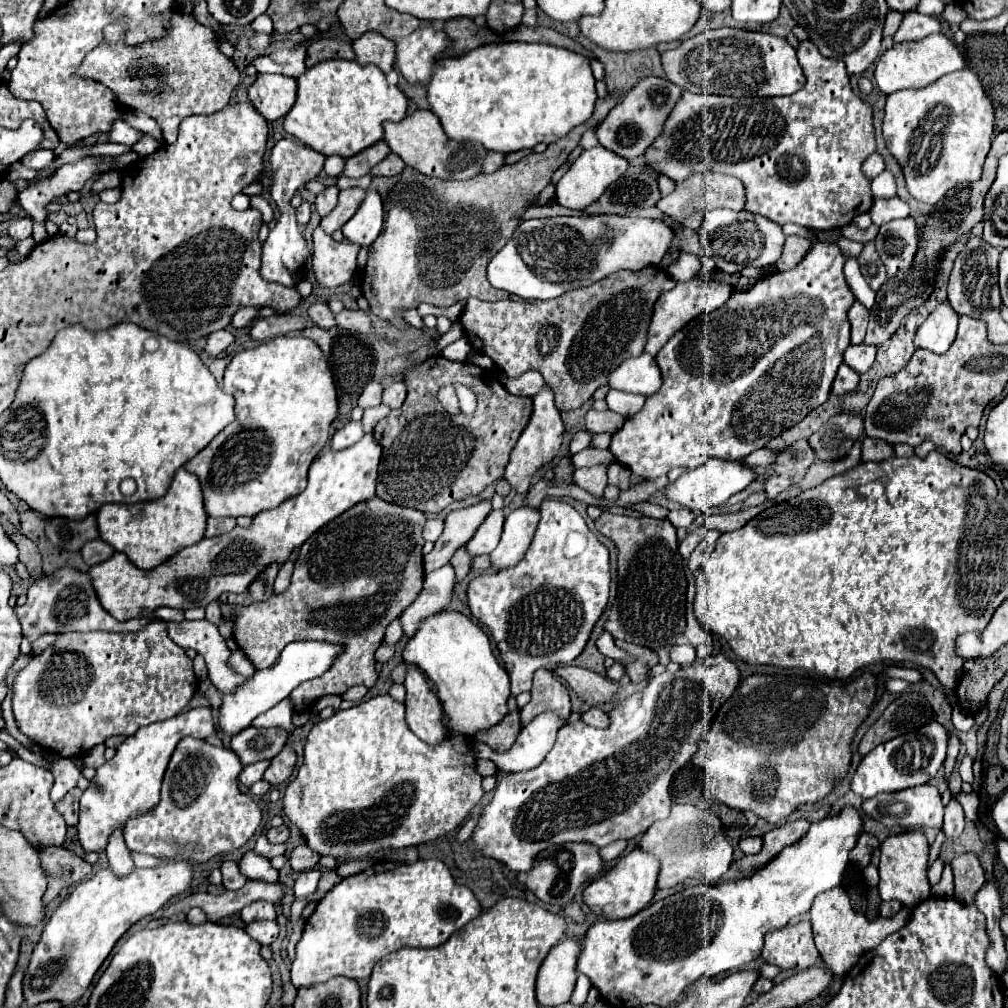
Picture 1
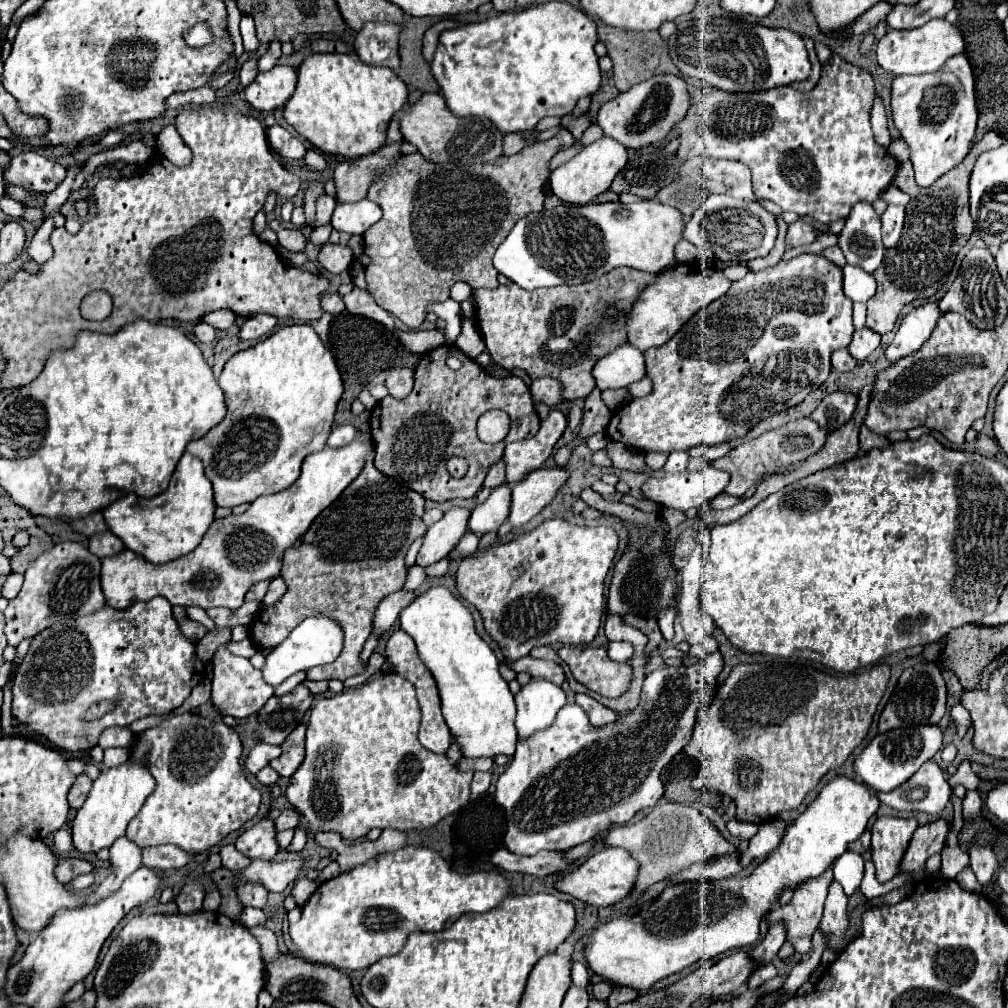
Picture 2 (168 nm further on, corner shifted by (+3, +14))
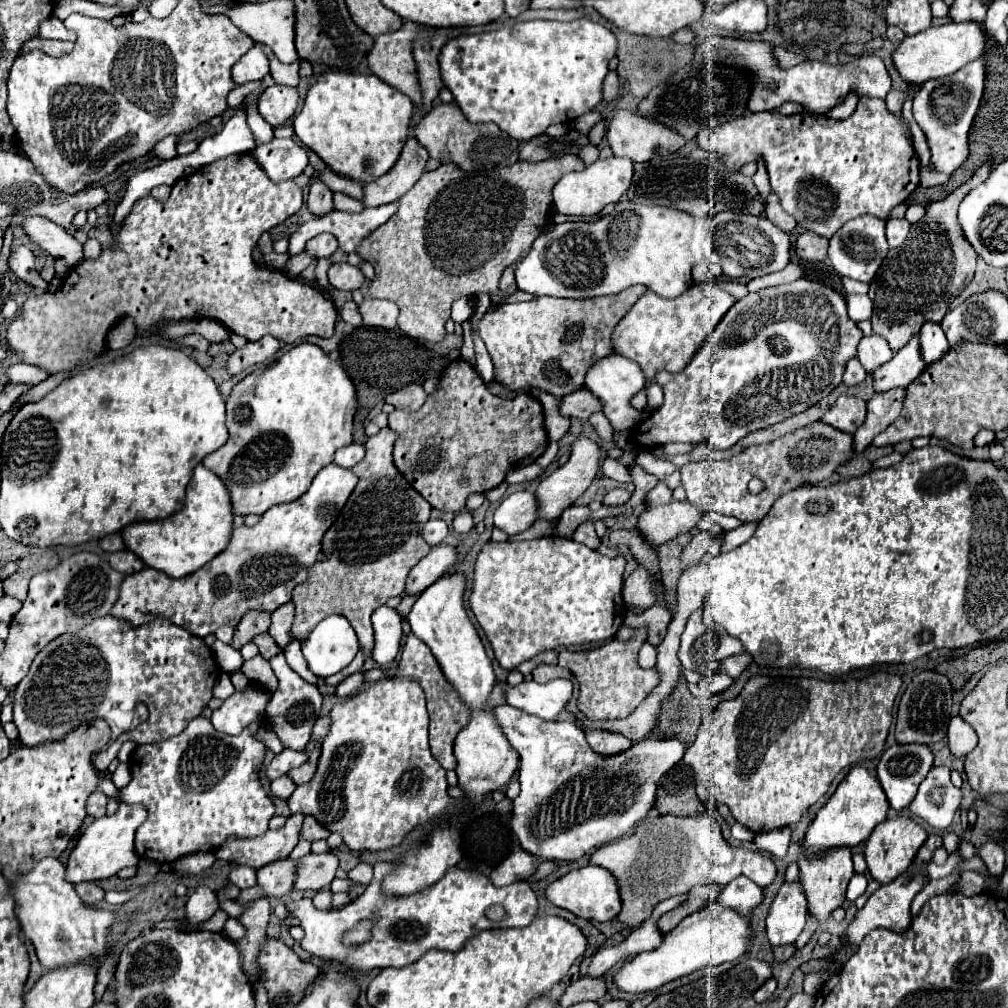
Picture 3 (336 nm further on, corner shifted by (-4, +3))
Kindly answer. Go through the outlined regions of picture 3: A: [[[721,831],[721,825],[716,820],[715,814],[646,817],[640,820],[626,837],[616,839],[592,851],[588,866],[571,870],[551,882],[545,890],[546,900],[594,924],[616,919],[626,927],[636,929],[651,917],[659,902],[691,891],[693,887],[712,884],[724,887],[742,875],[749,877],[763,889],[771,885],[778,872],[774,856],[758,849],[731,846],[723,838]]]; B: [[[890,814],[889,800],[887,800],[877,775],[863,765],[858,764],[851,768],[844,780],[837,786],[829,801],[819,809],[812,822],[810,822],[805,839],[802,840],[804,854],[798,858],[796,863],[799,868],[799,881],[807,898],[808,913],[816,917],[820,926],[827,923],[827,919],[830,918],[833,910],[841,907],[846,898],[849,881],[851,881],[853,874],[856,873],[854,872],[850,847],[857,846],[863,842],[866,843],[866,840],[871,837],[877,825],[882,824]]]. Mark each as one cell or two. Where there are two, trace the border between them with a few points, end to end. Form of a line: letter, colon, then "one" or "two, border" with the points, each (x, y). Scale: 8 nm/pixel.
A: two, border (589, 864), (604, 867), (614, 878), (621, 903), (616, 918)
B: two, border (849, 847), (831, 847), (818, 854), (803, 854)

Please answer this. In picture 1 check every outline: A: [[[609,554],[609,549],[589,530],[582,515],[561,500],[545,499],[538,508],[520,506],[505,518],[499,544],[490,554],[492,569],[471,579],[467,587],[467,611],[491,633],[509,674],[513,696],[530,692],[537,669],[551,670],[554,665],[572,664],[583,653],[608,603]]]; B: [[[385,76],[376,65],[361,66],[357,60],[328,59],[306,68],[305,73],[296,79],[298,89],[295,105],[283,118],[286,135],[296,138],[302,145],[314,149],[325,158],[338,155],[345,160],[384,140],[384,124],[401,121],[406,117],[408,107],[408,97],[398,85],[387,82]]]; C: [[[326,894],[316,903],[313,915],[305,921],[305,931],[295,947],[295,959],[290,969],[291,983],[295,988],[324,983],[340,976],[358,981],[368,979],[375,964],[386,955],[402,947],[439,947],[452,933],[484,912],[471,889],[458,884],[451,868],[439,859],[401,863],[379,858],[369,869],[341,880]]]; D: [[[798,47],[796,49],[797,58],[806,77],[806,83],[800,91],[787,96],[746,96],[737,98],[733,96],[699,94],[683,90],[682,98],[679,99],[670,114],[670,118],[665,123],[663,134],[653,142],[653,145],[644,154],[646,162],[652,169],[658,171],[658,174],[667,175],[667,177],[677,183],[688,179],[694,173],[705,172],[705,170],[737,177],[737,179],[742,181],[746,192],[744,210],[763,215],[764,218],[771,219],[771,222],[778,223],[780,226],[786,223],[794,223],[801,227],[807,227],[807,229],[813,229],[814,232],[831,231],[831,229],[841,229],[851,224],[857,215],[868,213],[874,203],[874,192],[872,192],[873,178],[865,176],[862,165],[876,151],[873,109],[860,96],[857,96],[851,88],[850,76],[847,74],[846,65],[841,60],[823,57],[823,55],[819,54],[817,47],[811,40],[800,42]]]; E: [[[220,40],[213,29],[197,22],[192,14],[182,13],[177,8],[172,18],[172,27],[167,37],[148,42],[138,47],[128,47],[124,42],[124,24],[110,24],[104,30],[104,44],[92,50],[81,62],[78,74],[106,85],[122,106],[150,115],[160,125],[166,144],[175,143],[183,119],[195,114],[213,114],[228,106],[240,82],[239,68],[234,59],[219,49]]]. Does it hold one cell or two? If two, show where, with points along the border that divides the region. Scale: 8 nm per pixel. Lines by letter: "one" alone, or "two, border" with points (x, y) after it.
A: two, border (538, 507), (539, 520), (524, 555), (512, 566), (492, 569)
B: one
C: one
D: one
E: one

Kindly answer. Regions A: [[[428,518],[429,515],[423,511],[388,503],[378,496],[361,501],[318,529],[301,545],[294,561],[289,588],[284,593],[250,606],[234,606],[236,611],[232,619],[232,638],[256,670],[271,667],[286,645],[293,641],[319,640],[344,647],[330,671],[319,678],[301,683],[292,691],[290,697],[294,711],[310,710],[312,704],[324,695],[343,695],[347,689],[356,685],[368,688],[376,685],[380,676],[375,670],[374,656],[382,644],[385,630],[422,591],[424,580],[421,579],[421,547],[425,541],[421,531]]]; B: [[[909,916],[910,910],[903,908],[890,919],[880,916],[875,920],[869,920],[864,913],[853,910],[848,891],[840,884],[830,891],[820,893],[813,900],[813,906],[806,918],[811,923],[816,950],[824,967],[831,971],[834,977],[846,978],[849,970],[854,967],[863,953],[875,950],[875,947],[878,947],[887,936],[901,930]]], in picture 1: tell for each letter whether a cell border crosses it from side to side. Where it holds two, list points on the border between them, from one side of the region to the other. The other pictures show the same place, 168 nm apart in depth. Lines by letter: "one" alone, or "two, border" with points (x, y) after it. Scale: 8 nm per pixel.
A: one
B: one

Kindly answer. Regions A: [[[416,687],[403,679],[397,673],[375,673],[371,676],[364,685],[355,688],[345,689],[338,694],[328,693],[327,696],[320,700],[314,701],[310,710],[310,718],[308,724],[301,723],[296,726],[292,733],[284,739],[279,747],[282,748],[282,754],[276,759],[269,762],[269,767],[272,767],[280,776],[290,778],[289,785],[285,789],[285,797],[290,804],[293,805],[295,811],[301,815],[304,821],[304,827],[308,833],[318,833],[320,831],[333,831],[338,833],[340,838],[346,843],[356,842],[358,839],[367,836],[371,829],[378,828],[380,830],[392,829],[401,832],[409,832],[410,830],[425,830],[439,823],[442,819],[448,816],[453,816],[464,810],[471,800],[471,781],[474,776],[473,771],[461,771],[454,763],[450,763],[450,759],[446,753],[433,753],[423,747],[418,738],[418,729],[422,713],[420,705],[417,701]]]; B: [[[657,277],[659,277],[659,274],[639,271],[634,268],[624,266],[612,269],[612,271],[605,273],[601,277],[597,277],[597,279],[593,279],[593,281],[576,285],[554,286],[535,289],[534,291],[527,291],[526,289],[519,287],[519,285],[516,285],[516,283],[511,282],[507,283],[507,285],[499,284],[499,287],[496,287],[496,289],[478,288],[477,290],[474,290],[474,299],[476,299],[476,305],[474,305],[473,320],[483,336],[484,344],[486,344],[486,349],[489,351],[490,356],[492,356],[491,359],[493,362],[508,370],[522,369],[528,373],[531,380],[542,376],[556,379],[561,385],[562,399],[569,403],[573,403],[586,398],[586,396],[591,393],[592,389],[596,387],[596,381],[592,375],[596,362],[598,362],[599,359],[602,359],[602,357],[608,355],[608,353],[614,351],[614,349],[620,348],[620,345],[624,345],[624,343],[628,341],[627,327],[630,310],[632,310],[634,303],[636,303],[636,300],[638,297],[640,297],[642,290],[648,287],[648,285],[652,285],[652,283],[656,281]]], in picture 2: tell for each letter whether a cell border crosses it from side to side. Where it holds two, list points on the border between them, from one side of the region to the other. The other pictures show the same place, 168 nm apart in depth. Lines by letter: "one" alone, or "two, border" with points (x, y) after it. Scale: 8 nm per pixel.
A: two, border (307, 724), (304, 734), (303, 759), (290, 777)
B: one

